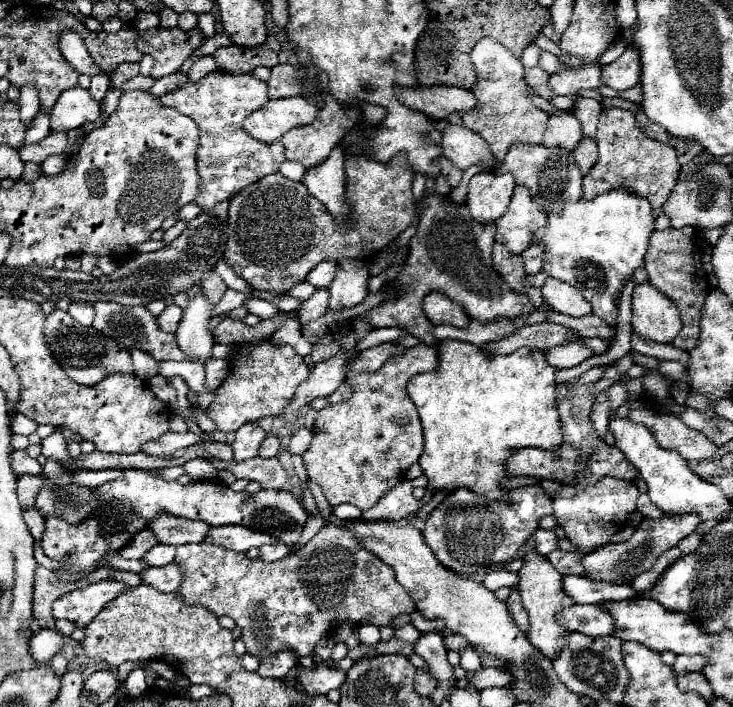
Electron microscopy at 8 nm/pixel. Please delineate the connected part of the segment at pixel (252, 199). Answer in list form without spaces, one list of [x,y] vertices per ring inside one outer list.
[[[369,155],[347,157],[345,159],[347,203],[351,205],[351,220],[349,223],[337,225],[325,205],[321,205],[301,183],[295,183],[281,173],[267,175],[253,183],[253,187],[245,187],[245,191],[237,193],[229,203],[229,239],[225,245],[225,259],[233,267],[233,271],[243,277],[253,289],[287,293],[293,285],[301,283],[305,275],[321,261],[369,261],[377,251],[381,251],[387,243],[391,243],[399,233],[403,233],[415,213],[415,201],[411,193],[413,171],[409,167],[401,167],[401,159],[393,163],[393,167],[377,163],[369,159]]]

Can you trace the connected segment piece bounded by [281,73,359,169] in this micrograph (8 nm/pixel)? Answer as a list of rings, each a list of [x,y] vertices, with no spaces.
[[[320,73],[319,78],[318,83],[327,95],[324,97],[325,103],[323,103],[319,115],[317,115],[317,119],[315,119],[313,123],[309,123],[309,125],[301,125],[301,127],[297,127],[297,129],[291,129],[289,133],[285,133],[285,135],[281,137],[281,143],[283,143],[283,147],[285,147],[285,159],[289,159],[289,161],[299,161],[299,163],[303,163],[307,169],[321,165],[321,163],[329,157],[331,149],[333,149],[333,147],[345,137],[345,133],[359,121],[359,111],[357,111],[357,109],[351,109],[351,111],[345,113],[345,111],[341,109],[341,105],[329,95],[327,91],[327,75]]]

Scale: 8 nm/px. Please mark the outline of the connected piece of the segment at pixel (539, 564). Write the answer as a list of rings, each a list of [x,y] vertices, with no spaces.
[[[527,553],[523,567],[519,571],[519,587],[521,587],[521,599],[523,599],[523,607],[529,613],[529,623],[531,623],[531,631],[529,631],[529,641],[533,643],[535,649],[539,649],[549,661],[557,659],[557,655],[567,647],[567,635],[569,631],[555,619],[555,615],[561,609],[567,609],[573,603],[573,599],[567,599],[561,591],[561,579],[563,575],[541,555],[537,553]]]

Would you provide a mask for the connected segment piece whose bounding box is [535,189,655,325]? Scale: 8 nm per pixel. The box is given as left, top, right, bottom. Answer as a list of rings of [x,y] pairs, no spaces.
[[[625,189],[607,191],[593,201],[579,199],[575,203],[567,203],[561,215],[549,215],[549,225],[535,235],[535,243],[545,243],[545,267],[551,277],[561,279],[573,287],[581,287],[583,297],[593,305],[593,315],[601,317],[605,323],[615,325],[617,321],[617,305],[621,297],[621,289],[633,277],[635,269],[643,267],[645,253],[649,245],[649,237],[653,229],[655,215],[647,199],[639,199],[637,195],[627,193]]]

